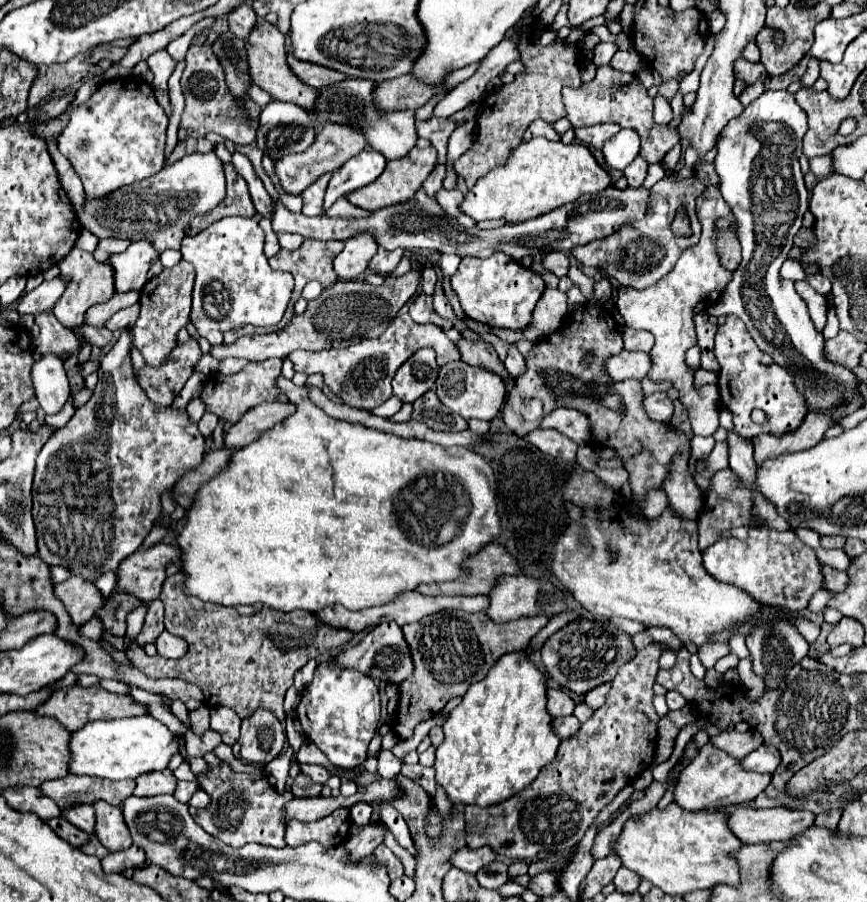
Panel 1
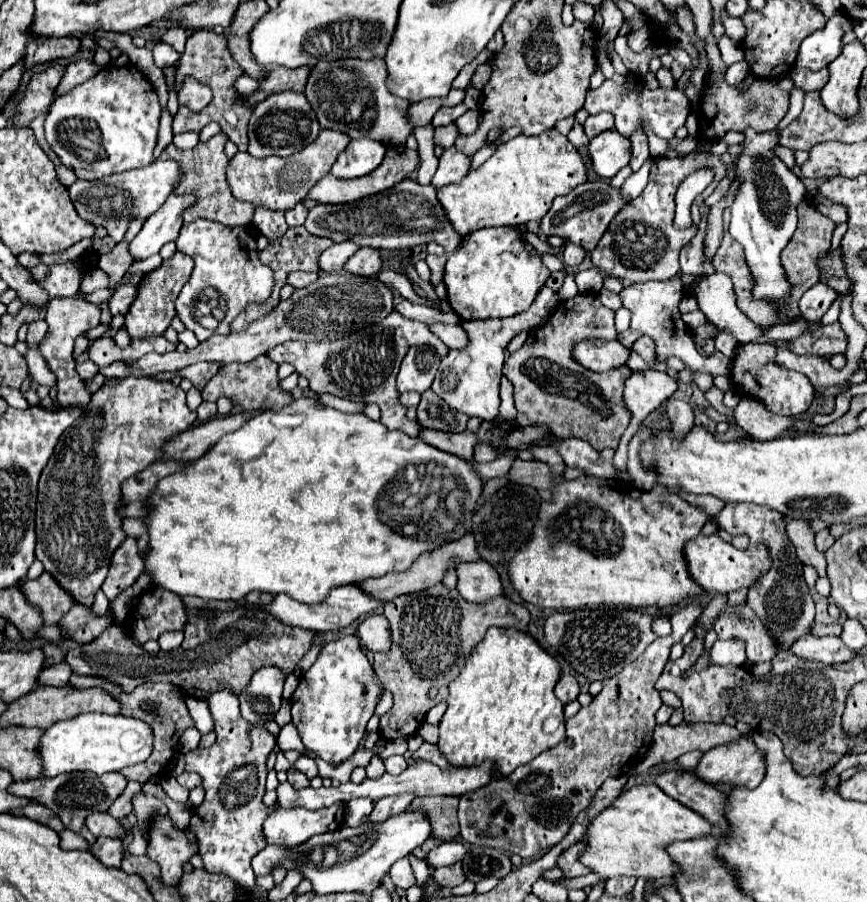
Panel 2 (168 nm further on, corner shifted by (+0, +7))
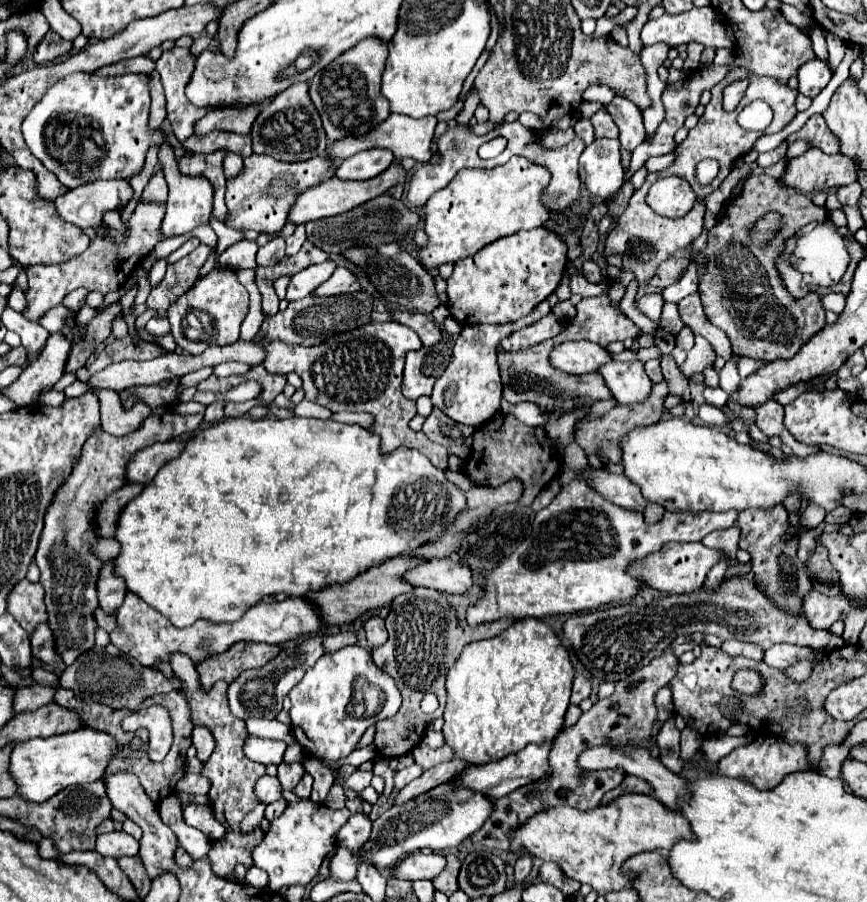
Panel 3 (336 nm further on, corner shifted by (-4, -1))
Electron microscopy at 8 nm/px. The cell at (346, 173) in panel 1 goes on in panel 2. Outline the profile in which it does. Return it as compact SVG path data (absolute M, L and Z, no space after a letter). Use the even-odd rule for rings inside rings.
M350 140L346 150L338 156L338 160L332 166L332 174L338 178L360 178L376 170L386 154L386 146L370 140Z

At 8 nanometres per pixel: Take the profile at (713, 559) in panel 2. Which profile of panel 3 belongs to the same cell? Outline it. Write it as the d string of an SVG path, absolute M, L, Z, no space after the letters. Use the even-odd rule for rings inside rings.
M670 542L660 552L654 552L650 556L646 556L640 564L634 564L630 568L630 574L646 580L646 586L656 588L660 592L688 594L688 592L696 592L698 588L702 588L702 584L706 580L706 574L720 560L724 560L724 552L708 548L702 542L688 542L688 544Z

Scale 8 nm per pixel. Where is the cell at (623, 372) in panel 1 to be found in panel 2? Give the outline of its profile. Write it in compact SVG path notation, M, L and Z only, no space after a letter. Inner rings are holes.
M590 338L590 340L578 342L572 350L572 358L580 366L592 372L608 372L612 368L620 368L626 364L628 356L630 356L630 350L622 346L618 340L606 342L606 340Z

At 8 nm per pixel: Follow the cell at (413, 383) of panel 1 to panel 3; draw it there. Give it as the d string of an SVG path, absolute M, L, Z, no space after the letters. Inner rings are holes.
M438 346L408 352L406 366L404 366L402 394L408 400L418 400L424 394L430 396L434 382L442 376L448 362L450 362L450 358L442 352L438 352Z

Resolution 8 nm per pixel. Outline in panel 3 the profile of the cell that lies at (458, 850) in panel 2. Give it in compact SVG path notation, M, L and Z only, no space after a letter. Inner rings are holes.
M412 852L394 868L396 878L404 880L434 880L446 868L446 858L438 852Z

